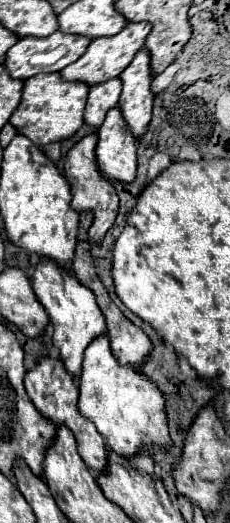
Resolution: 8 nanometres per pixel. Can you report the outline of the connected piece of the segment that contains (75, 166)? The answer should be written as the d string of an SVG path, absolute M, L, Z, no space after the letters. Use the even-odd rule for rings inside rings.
M91 133L87 137L83 137L77 145L73 145L73 149L69 149L67 153L67 161L65 161L65 177L69 181L73 199L71 199L71 207L77 213L83 211L93 211L95 219L93 225L89 229L89 241L99 245L105 237L105 233L109 231L109 227L113 225L115 217L117 217L117 209L119 209L119 197L115 193L113 183L109 183L107 179L101 177L101 173L97 171L97 163L95 163L95 145L97 145L97 135Z

